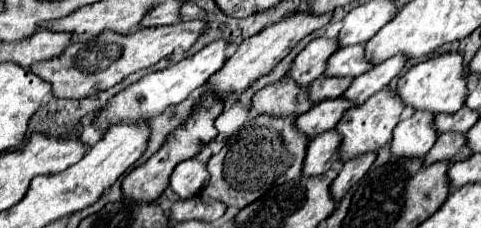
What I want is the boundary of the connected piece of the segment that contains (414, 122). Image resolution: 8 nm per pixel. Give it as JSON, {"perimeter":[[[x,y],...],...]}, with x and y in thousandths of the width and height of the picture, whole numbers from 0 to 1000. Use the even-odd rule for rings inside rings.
{"perimeter":[[[867,482],[854,518],[834,526],[817,570],[813,667],[817,684],[884,684],[909,614],[904,500],[888,482]]]}

